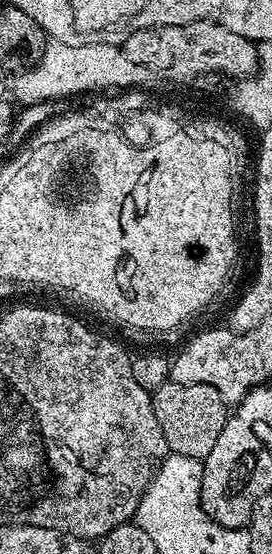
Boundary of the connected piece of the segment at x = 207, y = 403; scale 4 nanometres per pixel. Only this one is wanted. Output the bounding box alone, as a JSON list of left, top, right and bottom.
[152,379,228,460]

